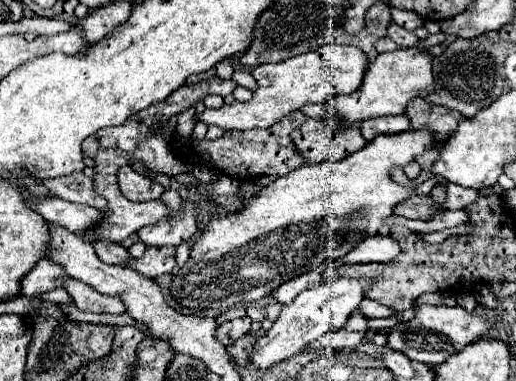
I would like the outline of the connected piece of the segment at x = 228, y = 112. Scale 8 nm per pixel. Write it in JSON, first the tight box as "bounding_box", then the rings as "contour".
{"bounding_box":[194,45,366,129],"contour":[[[324,45],[316,51],[308,51],[280,63],[258,65],[250,71],[258,85],[250,101],[222,105],[220,109],[206,107],[204,113],[196,115],[194,119],[206,125],[218,125],[222,129],[266,129],[306,103],[326,103],[334,93],[354,93],[364,79],[366,65],[366,55],[352,45]]]}

